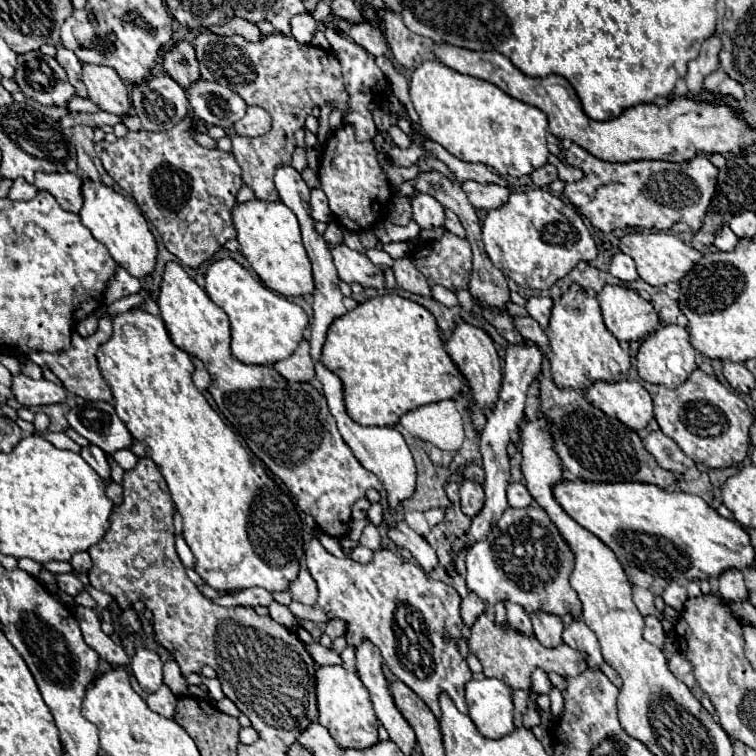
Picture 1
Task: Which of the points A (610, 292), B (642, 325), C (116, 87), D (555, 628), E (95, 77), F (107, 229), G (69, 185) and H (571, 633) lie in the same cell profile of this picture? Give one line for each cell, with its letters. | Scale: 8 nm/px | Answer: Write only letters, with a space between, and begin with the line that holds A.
A B
C E
D
F
G
H

